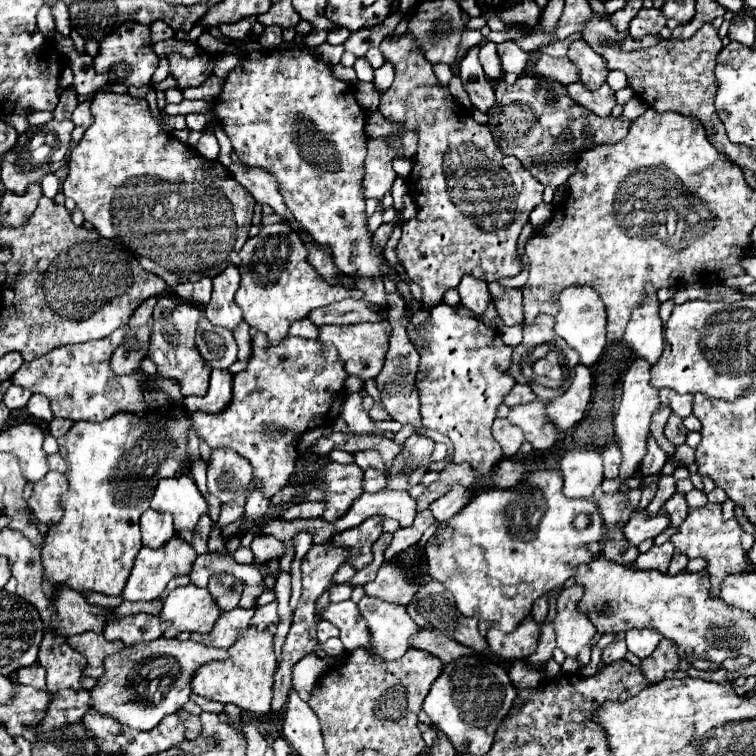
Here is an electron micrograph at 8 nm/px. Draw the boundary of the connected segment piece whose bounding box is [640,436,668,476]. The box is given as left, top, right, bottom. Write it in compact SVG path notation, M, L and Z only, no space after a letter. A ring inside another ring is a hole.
M650 436L650 438L648 438L648 452L646 452L646 456L642 458L642 462L640 462L640 472L642 472L644 476L660 474L666 460L668 460L666 454L660 450L660 446L658 446L658 444L652 440L652 436Z

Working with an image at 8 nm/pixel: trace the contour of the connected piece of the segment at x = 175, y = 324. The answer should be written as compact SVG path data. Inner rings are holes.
M180 302L176 308L162 312L158 320L152 324L152 338L150 338L150 352L148 358L158 366L158 376L176 378L180 382L184 396L204 396L208 392L208 380L210 380L210 368L200 356L194 336L198 328L198 320L202 318L200 308Z

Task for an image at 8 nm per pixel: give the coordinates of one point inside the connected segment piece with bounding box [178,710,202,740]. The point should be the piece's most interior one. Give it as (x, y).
(192, 723)

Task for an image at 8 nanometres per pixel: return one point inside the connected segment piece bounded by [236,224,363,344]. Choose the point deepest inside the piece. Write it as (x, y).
(278, 286)

